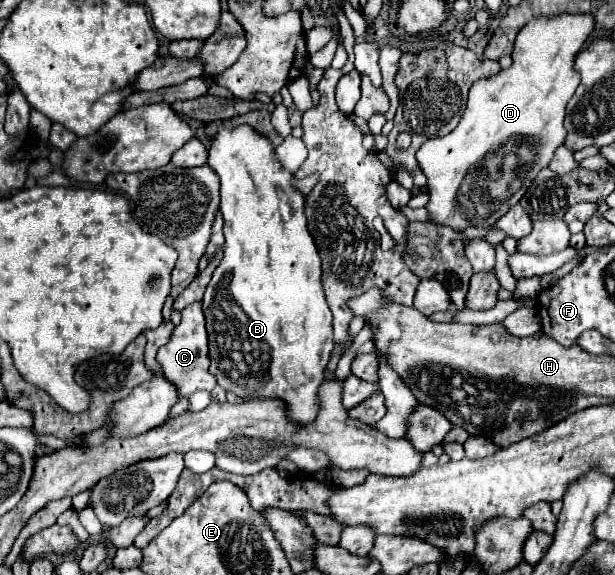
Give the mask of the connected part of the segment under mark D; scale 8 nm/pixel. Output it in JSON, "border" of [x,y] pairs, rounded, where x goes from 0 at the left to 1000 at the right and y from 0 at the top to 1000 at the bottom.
{"border":[[[898,28],[862,35],[839,63],[833,115],[813,122],[807,132],[774,139],[767,146],[761,181],[745,219],[719,240],[689,247],[676,268],[683,292],[696,310],[699,351],[693,355],[693,365],[699,369],[702,386],[728,390],[738,400],[754,400],[758,393],[800,393],[849,344],[852,334],[833,337],[820,348],[820,355],[764,348],[764,334],[751,334],[751,313],[787,268],[810,261],[810,254],[829,240],[859,240],[872,250],[875,278],[868,285],[868,299],[894,285],[904,257],[920,243],[920,181],[943,143],[943,129],[933,122],[933,97],[943,90],[959,59],[963,28]]]}

